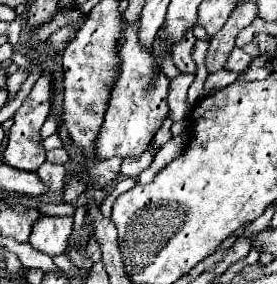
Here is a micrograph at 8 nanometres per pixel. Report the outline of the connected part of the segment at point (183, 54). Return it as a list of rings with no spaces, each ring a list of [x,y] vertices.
[[[186,30],[186,34],[182,36],[182,40],[178,40],[178,42],[172,44],[172,60],[174,60],[174,64],[176,64],[176,68],[180,72],[188,72],[188,74],[196,72],[196,64],[192,60],[194,42],[196,42],[196,38],[194,38],[192,30]]]

